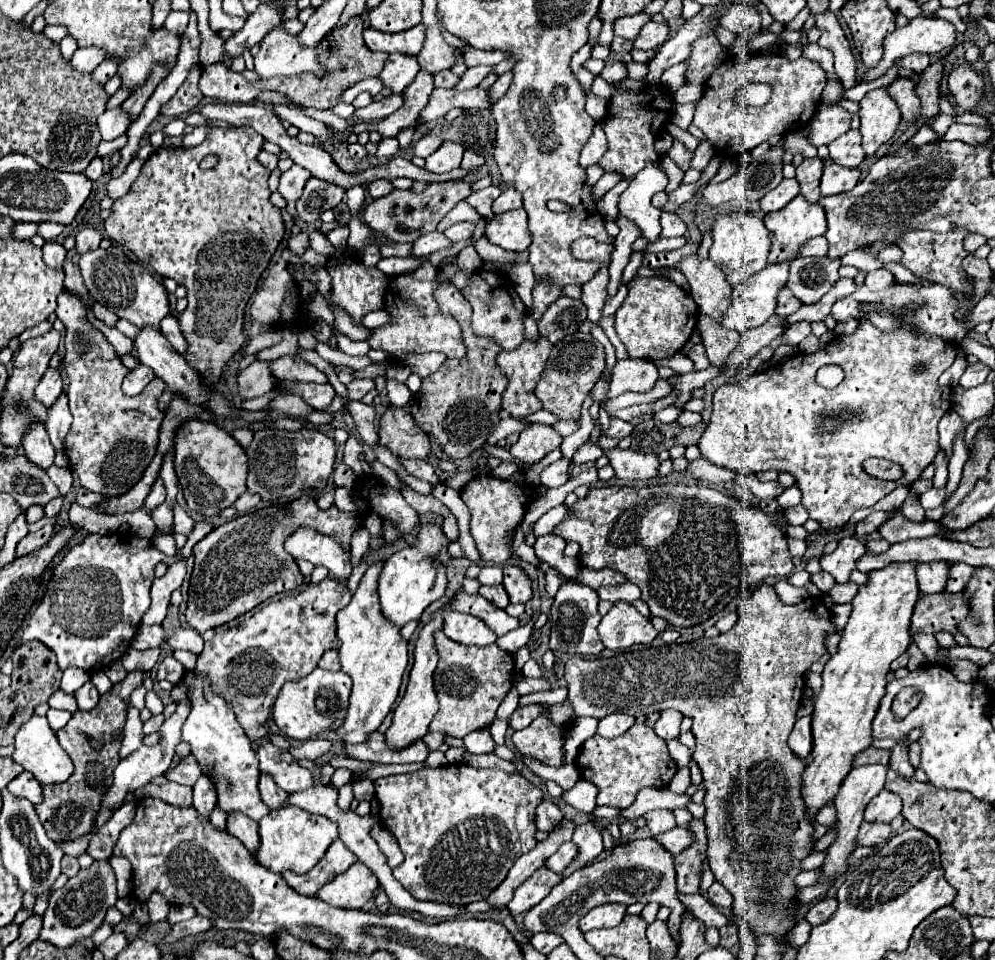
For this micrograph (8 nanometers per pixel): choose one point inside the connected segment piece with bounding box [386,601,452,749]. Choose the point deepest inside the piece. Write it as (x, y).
(413, 715)

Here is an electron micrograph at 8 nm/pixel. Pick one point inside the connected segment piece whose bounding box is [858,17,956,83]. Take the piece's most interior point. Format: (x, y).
(922, 35)

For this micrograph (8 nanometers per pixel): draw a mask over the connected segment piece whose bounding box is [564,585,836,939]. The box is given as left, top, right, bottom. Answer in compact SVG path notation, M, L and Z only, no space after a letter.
M760 585L740 603L738 613L732 611L718 619L716 629L722 635L714 639L702 637L680 645L648 647L620 653L612 659L570 657L564 669L568 701L578 717L602 719L610 713L638 717L642 713L676 709L694 721L692 733L696 737L696 749L692 757L702 771L706 789L704 823L710 869L716 881L734 893L736 903L732 910L738 918L735 920L746 921L756 935L786 939L800 911L796 901L800 889L794 879L802 871L802 859L806 859L816 845L812 837L814 821L806 815L808 811L802 797L802 773L806 763L788 747L788 735L792 733L800 707L804 673L826 653L826 637L836 633L836 625L830 621L830 611L820 597L808 597L796 605L786 605L770 585Z

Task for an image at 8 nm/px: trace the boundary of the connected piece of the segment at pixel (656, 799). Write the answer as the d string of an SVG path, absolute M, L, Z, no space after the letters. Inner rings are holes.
M646 787L638 793L632 807L620 809L620 817L632 821L632 819L642 817L642 813L646 813L650 809L686 809L688 803L692 803L692 797L676 795L668 787L664 787L664 789Z

